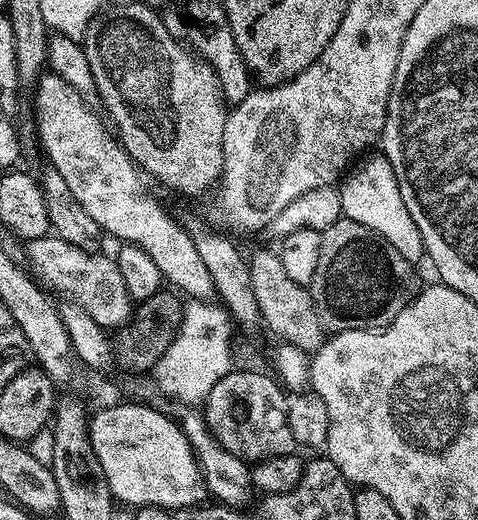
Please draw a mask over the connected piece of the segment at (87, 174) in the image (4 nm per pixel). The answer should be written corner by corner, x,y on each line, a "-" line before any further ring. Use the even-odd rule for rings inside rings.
53,71
43,72
32,92
34,125
38,128
38,139
50,160
47,161
49,168
60,171
60,176
64,183
68,183
72,195
76,195
80,207
84,207
84,211
96,219
103,234
111,233
119,237
119,242
138,245
148,251
156,267
160,267
163,278
179,294
196,301
213,298
212,275
208,275
208,267
204,267
192,239
179,222
177,225
166,214
161,203
152,194
146,193
138,166
116,140
115,134
102,126
103,118
98,118
86,106
87,98

